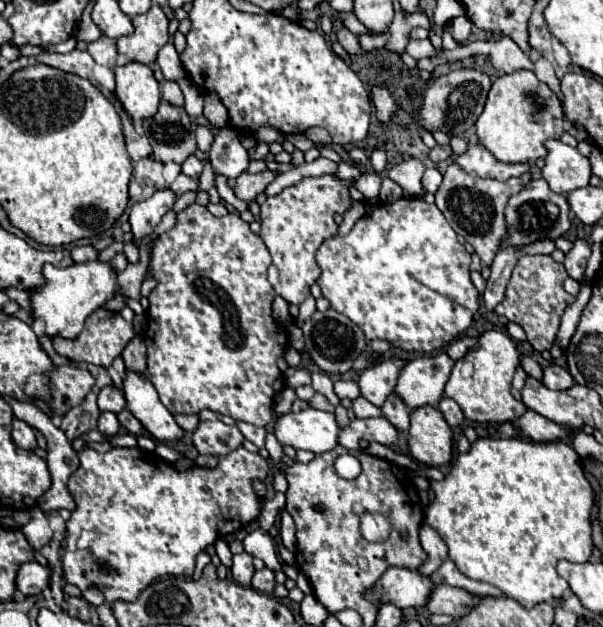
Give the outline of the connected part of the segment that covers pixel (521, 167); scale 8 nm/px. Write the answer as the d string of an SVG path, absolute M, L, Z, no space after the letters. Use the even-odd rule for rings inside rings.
M468 143L468 149L456 159L456 163L470 175L492 177L498 181L506 181L510 177L520 177L530 169L528 163L506 165L506 163L498 161L488 149L482 149L480 143Z

